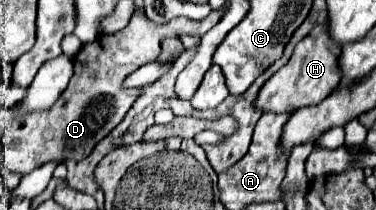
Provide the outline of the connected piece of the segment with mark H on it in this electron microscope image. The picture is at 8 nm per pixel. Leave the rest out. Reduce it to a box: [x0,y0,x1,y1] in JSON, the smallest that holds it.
[255,23,341,113]

